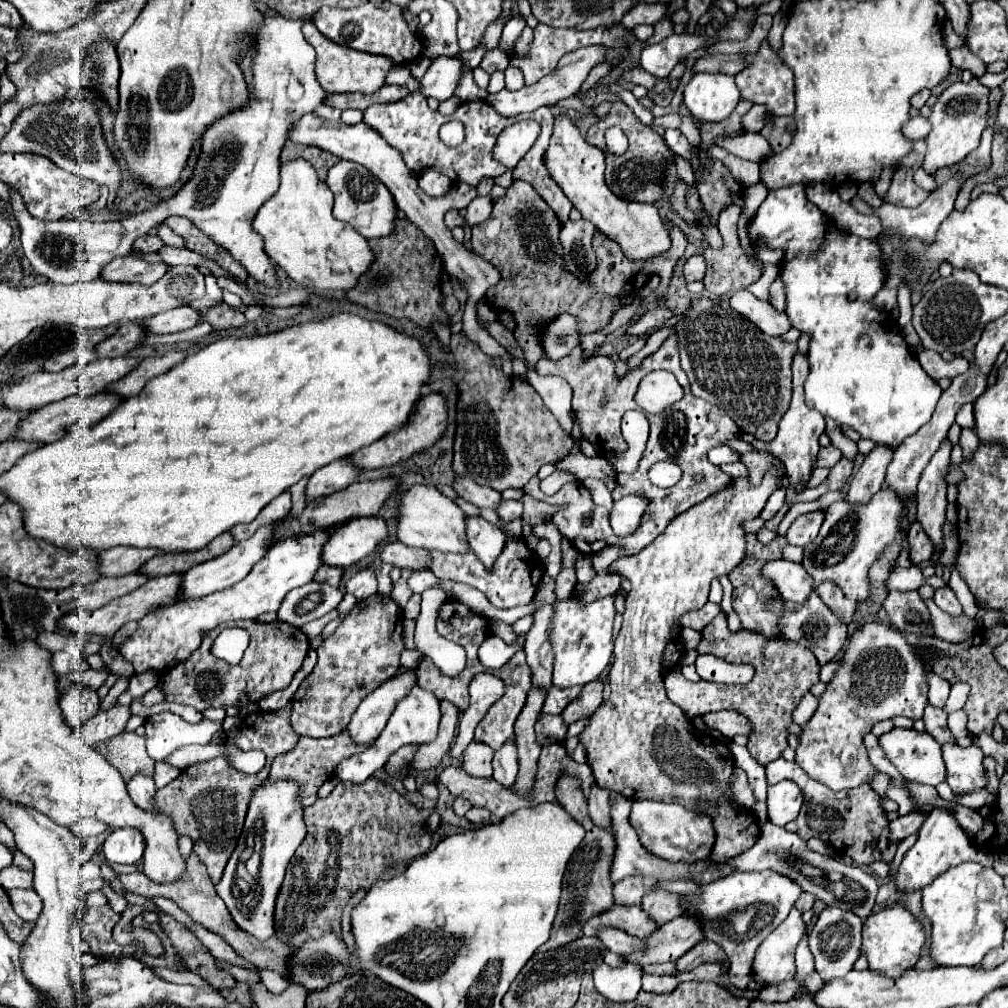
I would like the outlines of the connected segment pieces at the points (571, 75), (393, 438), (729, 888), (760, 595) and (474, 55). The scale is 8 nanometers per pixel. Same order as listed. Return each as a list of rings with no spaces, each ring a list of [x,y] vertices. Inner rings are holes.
[[[583,47],[583,49],[577,49],[577,51],[571,51],[567,55],[561,57],[557,69],[549,75],[549,77],[543,77],[539,79],[535,85],[525,85],[521,87],[519,91],[509,91],[509,89],[503,89],[495,95],[489,95],[487,97],[487,103],[503,117],[515,117],[515,115],[521,115],[521,113],[531,113],[543,105],[553,105],[557,103],[559,99],[565,99],[565,97],[571,97],[579,91],[581,83],[585,81],[585,77],[589,75],[589,71],[603,61],[603,55],[605,55],[605,47]]]
[[[435,393],[431,397],[425,395],[425,399],[419,399],[415,403],[415,411],[411,413],[409,421],[399,427],[397,431],[393,433],[387,433],[383,435],[381,439],[377,439],[375,443],[371,443],[369,447],[363,447],[361,451],[357,451],[355,455],[349,455],[353,459],[353,465],[359,469],[379,469],[379,467],[391,467],[391,465],[397,465],[399,461],[407,459],[409,455],[417,453],[417,451],[423,451],[425,447],[431,447],[437,439],[441,439],[441,435],[445,433],[445,427],[447,427],[447,407],[445,407],[445,399],[443,395]]]
[[[743,871],[743,873],[733,873],[725,879],[713,881],[709,885],[703,885],[697,893],[681,895],[683,897],[681,907],[685,913],[697,915],[703,937],[707,941],[717,943],[727,953],[727,959],[731,963],[729,983],[737,989],[745,989],[751,979],[751,965],[753,965],[753,957],[759,943],[789,915],[799,895],[801,895],[801,889],[797,887],[797,883],[777,875],[775,871],[761,871],[761,873]],[[747,907],[753,907],[755,915],[751,919],[749,929],[745,933],[737,933],[731,923],[731,913],[743,911]],[[777,915],[785,915],[785,917],[777,917]]]
[[[749,533],[747,535],[747,555],[729,573],[729,579],[733,583],[733,609],[739,615],[743,629],[747,629],[747,631],[757,631],[761,635],[779,635],[777,611],[781,611],[783,599],[777,595],[777,591],[773,591],[771,583],[765,583],[765,579],[761,579],[761,567],[767,561],[781,559],[781,547],[785,547],[785,543],[787,543],[787,539],[779,537],[779,539],[773,539],[769,545],[763,545],[757,541],[757,537],[753,533]]]
[[[478,46],[471,51],[462,52],[460,54],[460,58],[462,59],[466,69],[473,70],[474,68],[479,66],[485,54],[485,49],[483,49],[483,47],[481,46]]]

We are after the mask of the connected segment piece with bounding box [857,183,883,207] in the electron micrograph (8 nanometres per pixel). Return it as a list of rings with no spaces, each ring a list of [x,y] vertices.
[[[861,183],[861,185],[859,185],[857,195],[859,195],[861,199],[865,199],[871,207],[881,207],[881,205],[883,205],[881,197],[877,197],[877,193],[875,193],[875,189],[873,189],[873,185],[871,185],[871,183]]]

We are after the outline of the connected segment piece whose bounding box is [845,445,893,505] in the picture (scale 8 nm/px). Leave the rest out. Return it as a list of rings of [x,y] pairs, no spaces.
[[[885,445],[875,447],[863,461],[863,465],[859,467],[859,471],[855,473],[849,491],[847,491],[847,501],[849,503],[869,503],[869,499],[883,487],[883,479],[885,479],[885,471],[887,465],[891,463],[893,451]]]

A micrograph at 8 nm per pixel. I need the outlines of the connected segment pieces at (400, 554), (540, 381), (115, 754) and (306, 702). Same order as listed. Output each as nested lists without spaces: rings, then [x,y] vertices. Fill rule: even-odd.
[[[395,541],[395,543],[387,543],[381,551],[379,551],[379,559],[383,563],[393,563],[397,567],[409,567],[411,571],[429,567],[431,563],[431,555],[425,549],[417,549],[417,547],[405,547],[403,543]]]
[[[525,361],[525,367],[527,367],[527,375],[529,375],[529,383],[531,383],[531,387],[539,393],[539,397],[543,399],[543,403],[547,405],[547,409],[557,417],[557,421],[561,423],[561,427],[567,431],[567,433],[571,433],[571,429],[573,429],[573,411],[571,411],[571,387],[563,381],[563,379],[557,379],[557,377],[541,377],[541,375],[537,375],[537,371],[533,369],[533,367],[529,367],[527,365],[527,361]]]
[[[121,733],[109,747],[103,751],[105,759],[123,775],[125,781],[129,781],[133,775],[153,775],[155,761],[149,759],[145,751],[145,737],[137,737],[135,733]]]
[[[371,595],[359,601],[331,637],[317,649],[319,661],[299,685],[291,705],[291,727],[297,735],[321,739],[341,733],[357,705],[395,675],[403,651],[403,609],[391,599]]]

